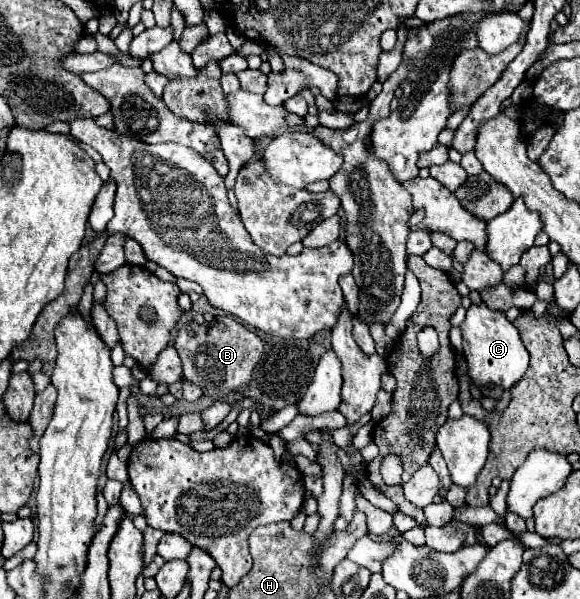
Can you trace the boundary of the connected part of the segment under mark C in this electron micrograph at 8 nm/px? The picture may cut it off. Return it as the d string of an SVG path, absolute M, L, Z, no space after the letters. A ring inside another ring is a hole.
M485 302L469 306L465 322L459 326L463 334L463 354L469 366L469 376L477 386L495 384L511 388L529 366L529 352L525 350L517 328L507 320L505 312L491 310Z

